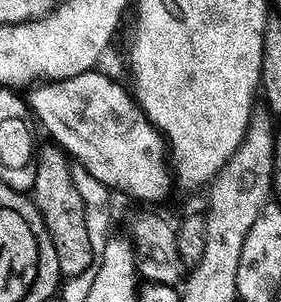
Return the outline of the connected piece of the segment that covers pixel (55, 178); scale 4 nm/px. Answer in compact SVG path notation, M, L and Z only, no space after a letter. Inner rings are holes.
M57 146L49 147L37 153L38 173L32 199L34 205L42 211L46 229L56 246L56 258L60 258L62 275L69 278L84 274L96 264L88 228L88 220L92 216L86 211L86 200L82 197L77 182L74 181L74 172L70 169L72 166L70 156Z

